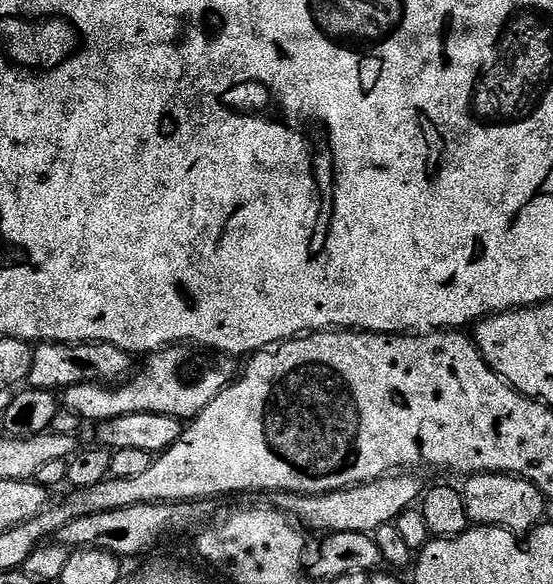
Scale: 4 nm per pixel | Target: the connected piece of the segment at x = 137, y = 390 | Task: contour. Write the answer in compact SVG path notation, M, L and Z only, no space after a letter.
M177 344L152 352L146 357L143 369L136 371L118 386L78 384L66 389L61 404L66 411L77 414L84 422L102 422L125 414L169 414L184 422L199 415L221 390L225 390L237 376L236 361L226 354L212 354L203 350L195 356L196 349L187 344Z

